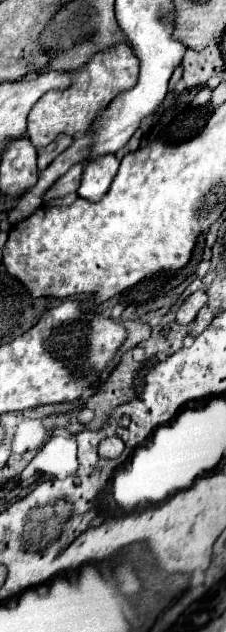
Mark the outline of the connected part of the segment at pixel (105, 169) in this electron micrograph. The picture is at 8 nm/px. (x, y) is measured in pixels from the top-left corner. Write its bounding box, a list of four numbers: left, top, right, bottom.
[77,155,119,201]

